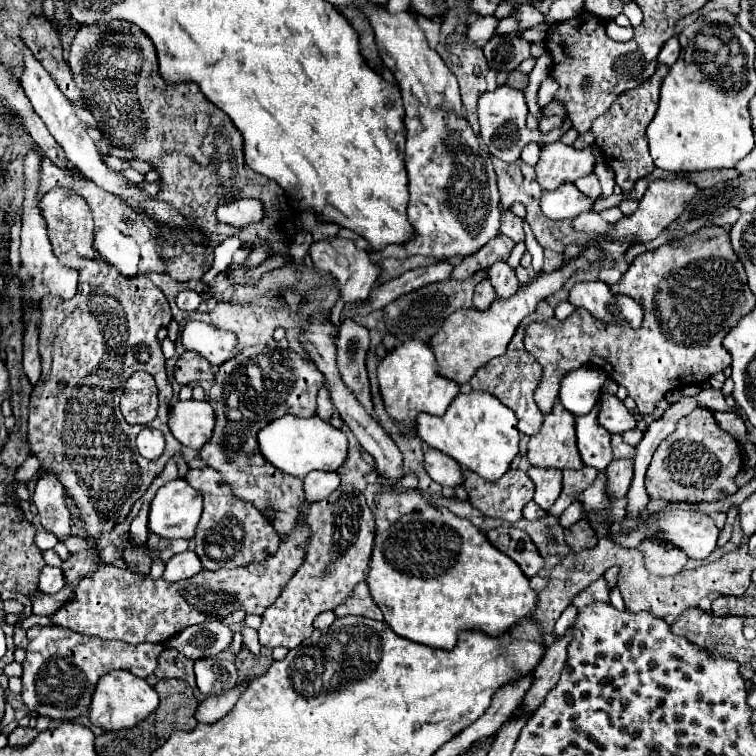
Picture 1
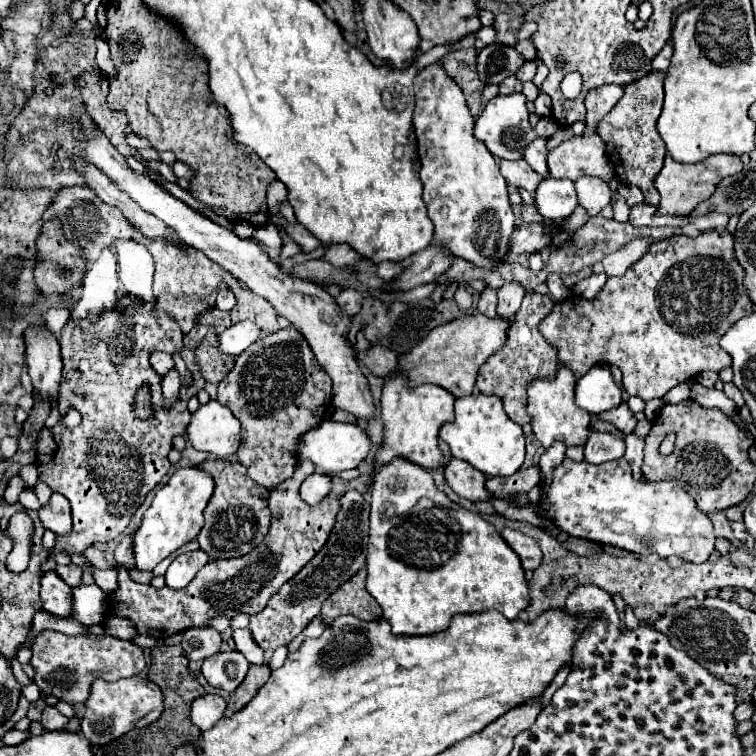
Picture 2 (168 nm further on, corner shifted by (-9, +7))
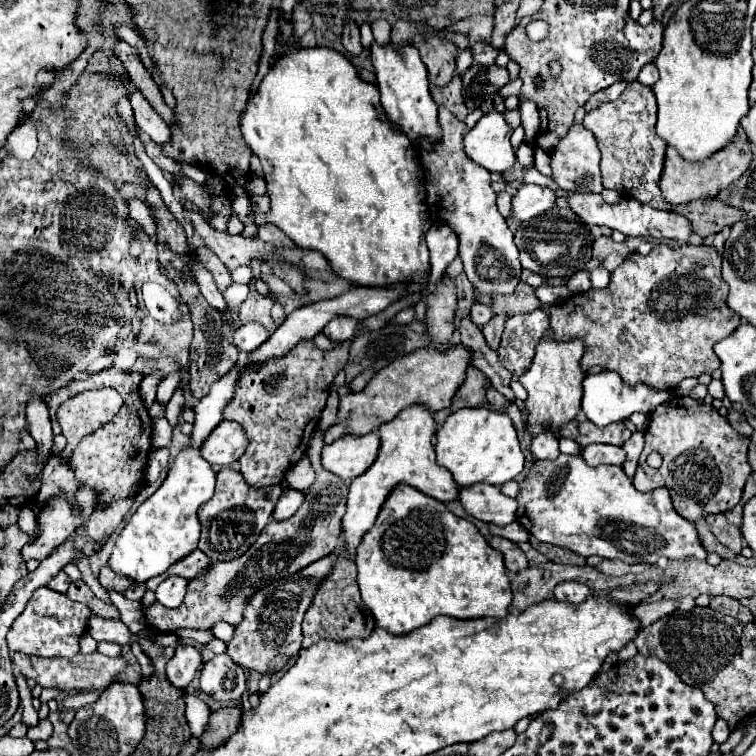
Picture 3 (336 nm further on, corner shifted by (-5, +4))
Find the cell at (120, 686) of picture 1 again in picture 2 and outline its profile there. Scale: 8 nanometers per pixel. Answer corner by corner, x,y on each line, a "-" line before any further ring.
134,675
128,679
120,679
116,683
102,683
98,679
96,683
92,683
90,697
86,701
86,711
80,721
80,731
94,747
102,747
132,729
148,727
160,715
162,715
160,689
154,683
150,683
146,677

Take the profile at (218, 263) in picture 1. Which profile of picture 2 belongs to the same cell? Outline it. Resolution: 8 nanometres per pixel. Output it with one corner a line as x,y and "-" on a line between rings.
239,220
234,223
233,231
238,237
249,239
252,238
254,227
246,220

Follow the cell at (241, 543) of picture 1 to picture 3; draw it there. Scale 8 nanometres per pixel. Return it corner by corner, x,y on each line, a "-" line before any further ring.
222,468
216,474
216,494
200,506
198,518
202,524
202,536
198,542
198,548
212,560
234,560
242,556
258,538
262,528
270,522
272,510
282,494
280,486
268,486
268,488
250,488
242,474
234,468

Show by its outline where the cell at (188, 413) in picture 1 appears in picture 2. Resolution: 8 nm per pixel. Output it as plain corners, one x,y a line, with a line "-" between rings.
218,401
202,405
188,425
188,439
194,449
226,459
238,451
242,431
240,421

